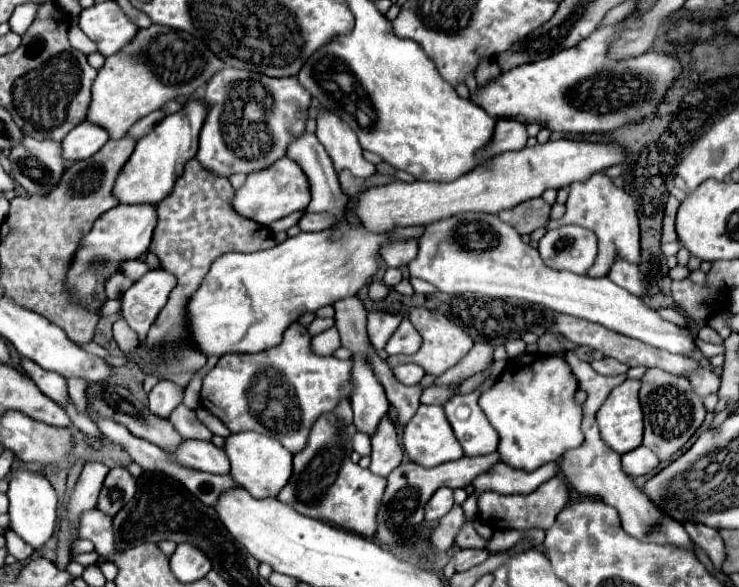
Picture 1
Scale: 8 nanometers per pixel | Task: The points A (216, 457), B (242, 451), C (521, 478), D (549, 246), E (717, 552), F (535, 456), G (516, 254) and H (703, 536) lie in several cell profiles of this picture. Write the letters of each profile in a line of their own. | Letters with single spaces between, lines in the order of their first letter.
A
B
C
D
E H
F
G

